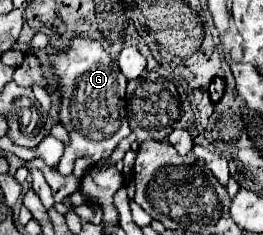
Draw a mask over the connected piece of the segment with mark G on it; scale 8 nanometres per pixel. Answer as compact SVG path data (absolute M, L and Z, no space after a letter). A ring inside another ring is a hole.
M75 34L61 54L49 56L59 90L59 120L69 132L69 144L65 144L65 152L57 164L57 170L65 176L73 172L73 162L77 158L87 156L93 162L109 158L115 146L131 134L125 112L127 78L123 78L115 62L117 60L101 46L101 42L81 34Z

